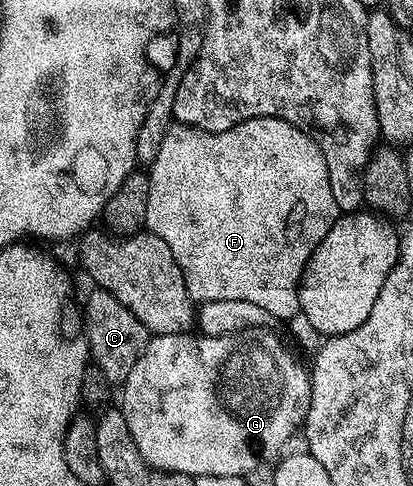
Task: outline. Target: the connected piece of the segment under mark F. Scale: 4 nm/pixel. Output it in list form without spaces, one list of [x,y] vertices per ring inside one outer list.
[[[274,116],[263,118],[251,118],[231,130],[222,132],[204,132],[198,128],[192,128],[186,124],[174,123],[167,130],[163,142],[159,148],[159,154],[153,160],[149,173],[149,197],[147,198],[147,218],[145,228],[153,232],[167,246],[171,246],[171,254],[183,270],[183,278],[187,282],[187,290],[194,302],[206,300],[222,300],[223,298],[239,298],[239,302],[255,302],[255,306],[263,306],[267,314],[274,321],[289,320],[301,311],[299,294],[301,293],[301,279],[305,273],[307,262],[311,254],[323,242],[327,230],[336,222],[339,209],[335,202],[335,194],[332,193],[329,181],[329,167],[325,161],[325,155],[317,141],[303,128],[296,128],[291,122],[280,120]]]

